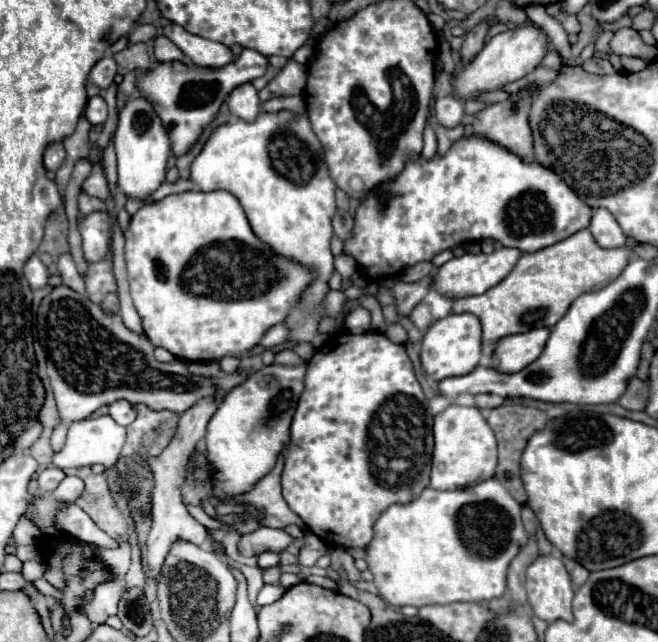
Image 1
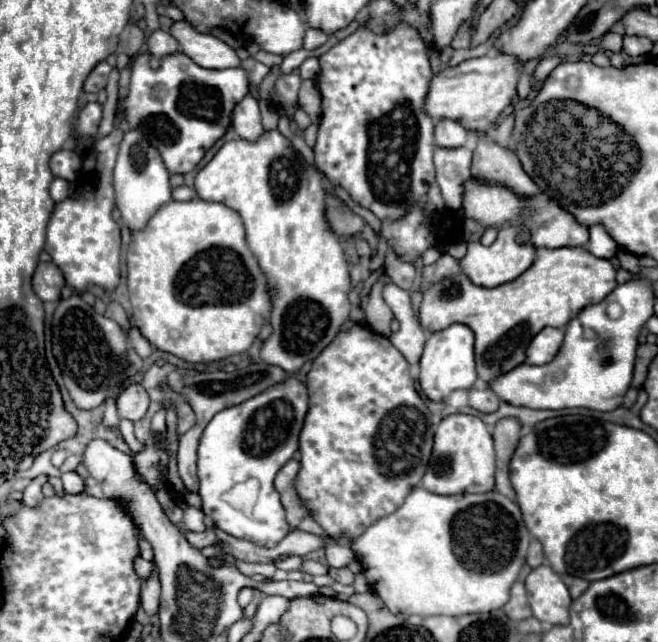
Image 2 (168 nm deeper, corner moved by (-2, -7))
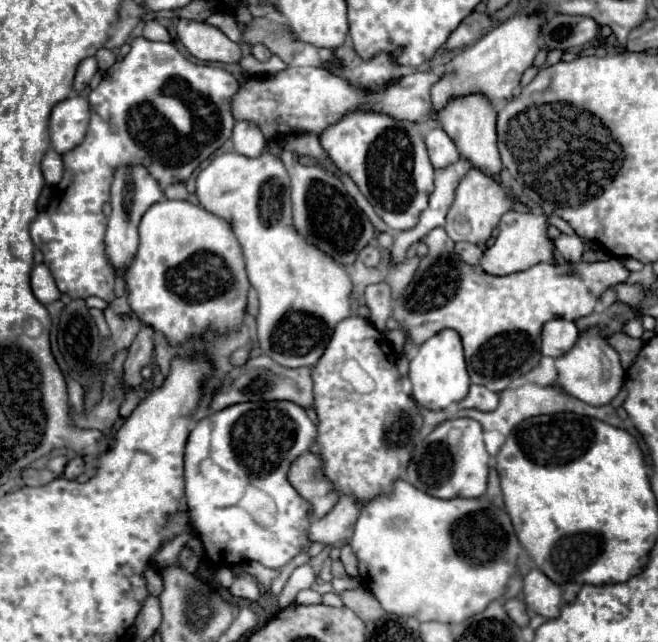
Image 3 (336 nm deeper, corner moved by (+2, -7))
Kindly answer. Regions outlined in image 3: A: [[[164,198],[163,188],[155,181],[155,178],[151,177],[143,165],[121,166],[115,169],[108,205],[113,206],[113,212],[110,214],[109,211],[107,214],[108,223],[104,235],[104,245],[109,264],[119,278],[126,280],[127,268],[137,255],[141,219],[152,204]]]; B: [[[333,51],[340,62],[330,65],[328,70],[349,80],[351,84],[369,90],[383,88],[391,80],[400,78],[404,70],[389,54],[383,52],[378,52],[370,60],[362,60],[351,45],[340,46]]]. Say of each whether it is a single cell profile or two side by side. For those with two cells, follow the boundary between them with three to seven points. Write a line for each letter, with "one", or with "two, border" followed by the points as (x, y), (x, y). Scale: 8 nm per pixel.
A: one
B: one

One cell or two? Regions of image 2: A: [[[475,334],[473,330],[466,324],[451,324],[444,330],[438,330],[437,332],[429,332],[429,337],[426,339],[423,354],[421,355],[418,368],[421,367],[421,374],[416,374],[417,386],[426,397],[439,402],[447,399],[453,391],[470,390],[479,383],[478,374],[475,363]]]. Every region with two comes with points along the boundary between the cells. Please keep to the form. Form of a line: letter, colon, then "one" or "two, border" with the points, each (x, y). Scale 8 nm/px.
A: one

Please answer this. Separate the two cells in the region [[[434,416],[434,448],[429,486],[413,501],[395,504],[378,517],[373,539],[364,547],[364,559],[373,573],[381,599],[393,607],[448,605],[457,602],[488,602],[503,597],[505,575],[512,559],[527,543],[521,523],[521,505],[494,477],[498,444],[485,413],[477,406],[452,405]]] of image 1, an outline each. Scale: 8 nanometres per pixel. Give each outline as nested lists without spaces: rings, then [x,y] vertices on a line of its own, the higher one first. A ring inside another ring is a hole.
[[[448,406],[445,411],[434,416],[432,424],[434,448],[429,487],[455,490],[493,478],[498,462],[498,444],[485,413],[477,406]]]
[[[493,477],[455,490],[437,490],[427,486],[417,499],[389,506],[373,525],[373,539],[364,547],[364,559],[373,573],[373,583],[377,585],[381,599],[393,607],[425,607],[457,602],[482,604],[505,595],[505,575],[509,565],[526,543],[521,505]]]

